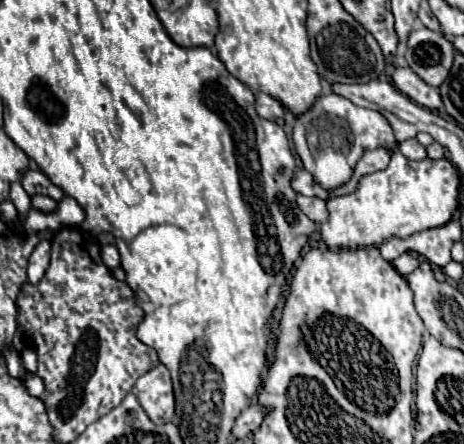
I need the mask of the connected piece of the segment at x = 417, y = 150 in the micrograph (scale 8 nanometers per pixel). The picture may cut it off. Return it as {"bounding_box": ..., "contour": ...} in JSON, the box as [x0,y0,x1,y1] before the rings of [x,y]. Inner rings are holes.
{"bounding_box":[399,139,427,161],"contour":[[[409,139],[409,141],[399,143],[399,151],[401,151],[405,157],[415,159],[415,161],[419,161],[419,159],[425,159],[425,157],[427,157],[425,147],[423,147],[417,139]]]}

